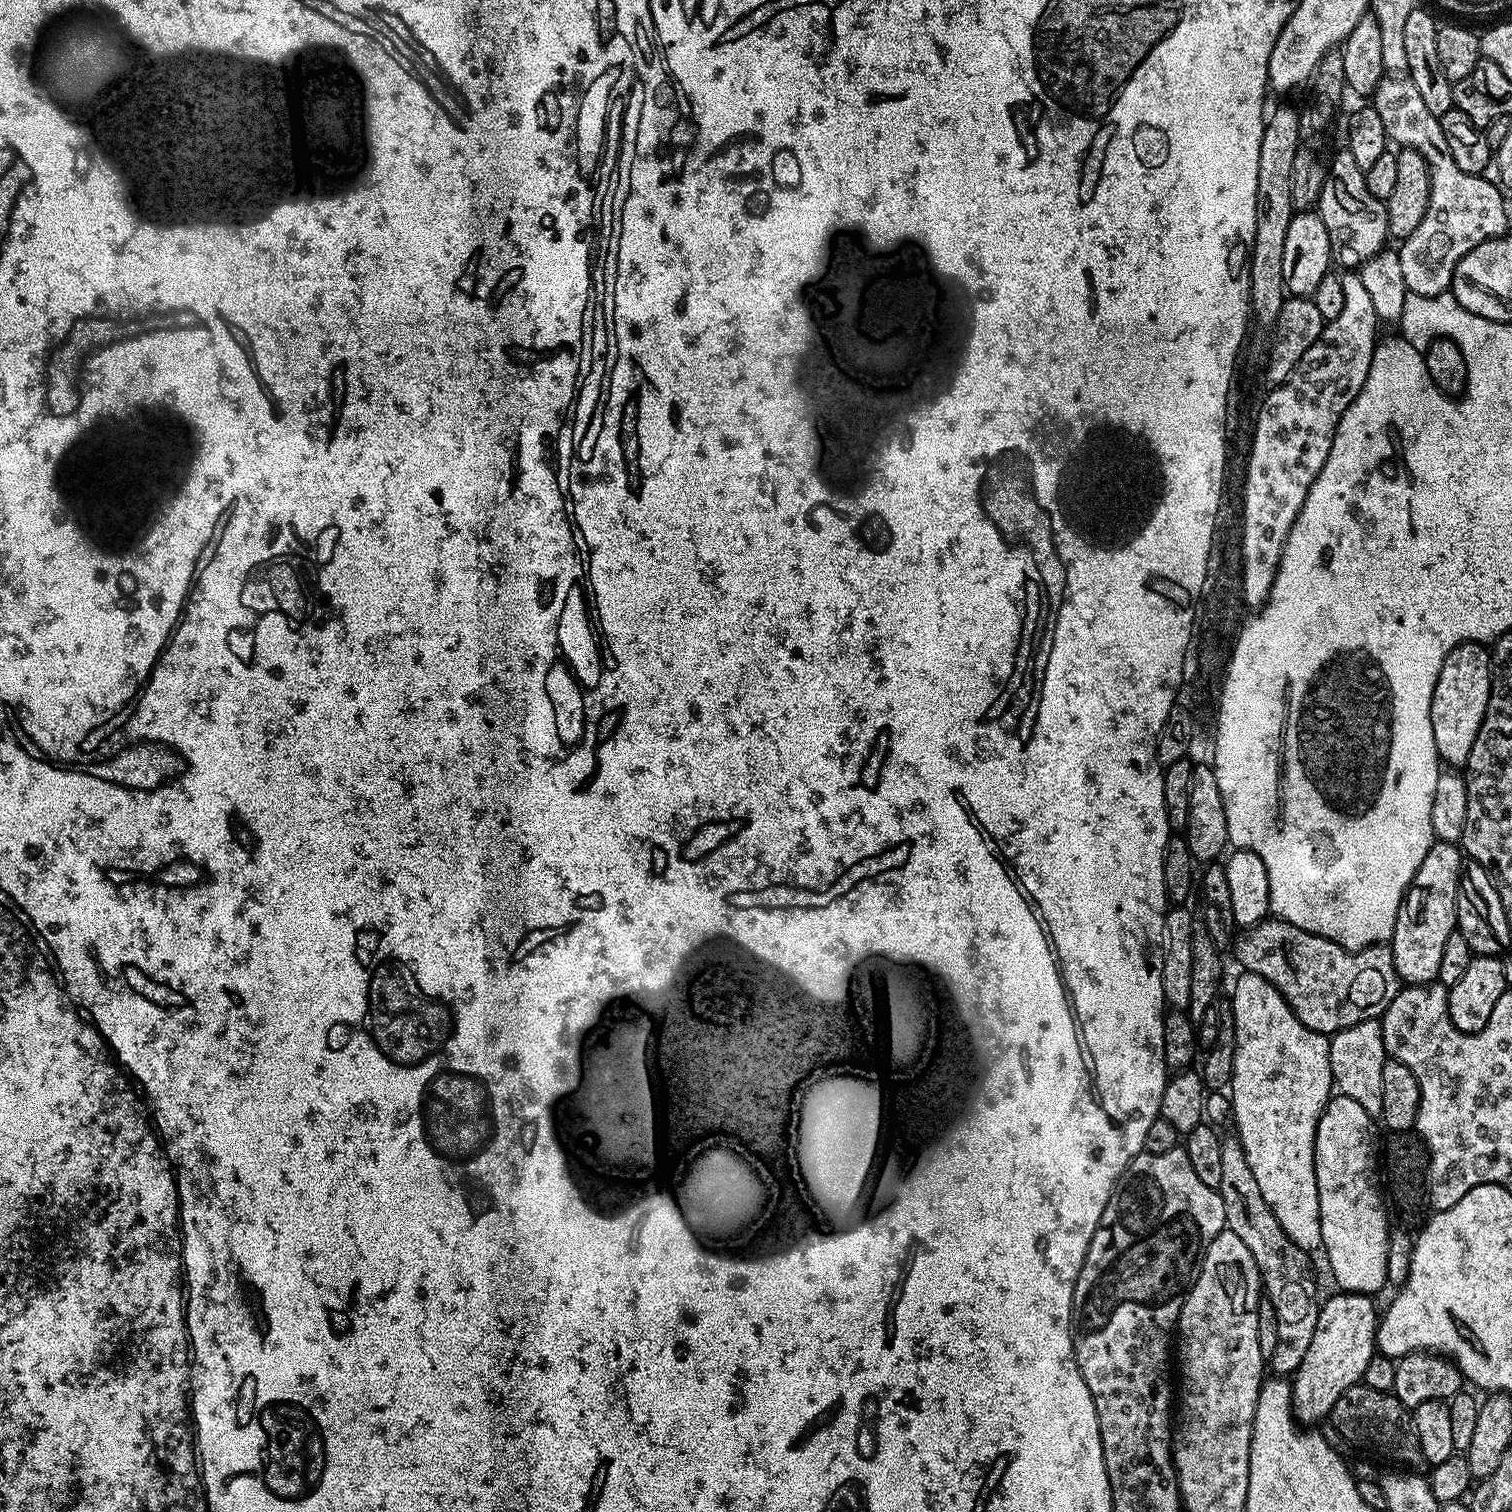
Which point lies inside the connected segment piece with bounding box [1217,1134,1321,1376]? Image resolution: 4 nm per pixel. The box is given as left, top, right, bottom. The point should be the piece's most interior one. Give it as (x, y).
(1287, 1280)

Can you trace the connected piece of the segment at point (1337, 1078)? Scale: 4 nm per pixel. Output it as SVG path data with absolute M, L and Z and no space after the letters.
M1379 1019L1363 1020L1329 1039L1332 1083L1339 1095L1354 1098L1366 1114L1379 1117L1382 1110L1382 1066L1386 1059L1384 1050L1384 1025Z

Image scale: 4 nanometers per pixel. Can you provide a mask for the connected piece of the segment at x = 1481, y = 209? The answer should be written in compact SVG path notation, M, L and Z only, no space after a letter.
M1388 74L1374 93L1374 107L1386 126L1386 134L1393 145L1413 148L1426 158L1430 170L1430 206L1426 218L1399 245L1402 278L1409 293L1436 296L1449 291L1454 278L1454 266L1474 246L1509 231L1508 212L1504 209L1505 193L1483 175L1466 174L1450 154L1446 134L1442 134L1440 117L1430 114L1418 95L1414 82L1404 74Z

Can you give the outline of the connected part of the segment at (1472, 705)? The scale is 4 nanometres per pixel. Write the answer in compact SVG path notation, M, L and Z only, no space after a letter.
M1459 644L1446 658L1434 686L1434 698L1430 702L1430 722L1434 726L1434 746L1441 761L1448 766L1467 765L1474 738L1484 721L1486 706L1492 689L1492 658L1489 649L1482 644Z

